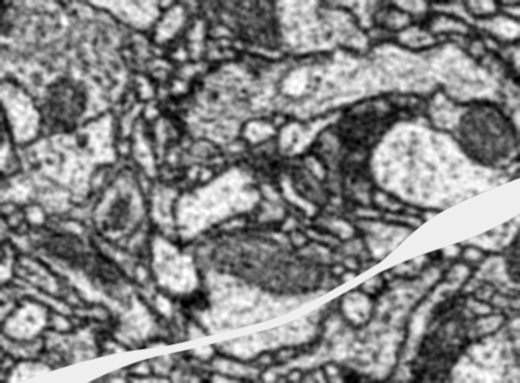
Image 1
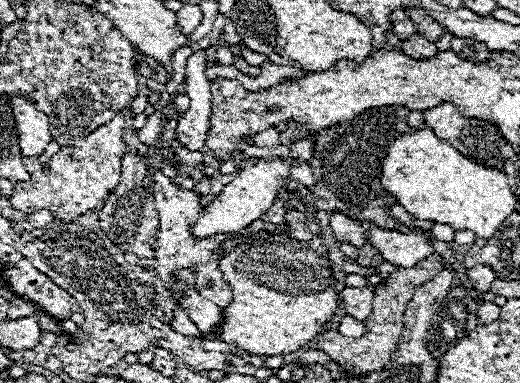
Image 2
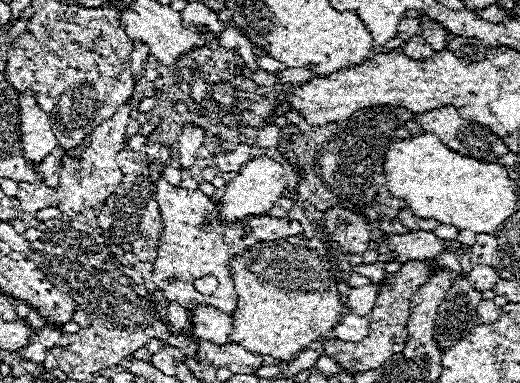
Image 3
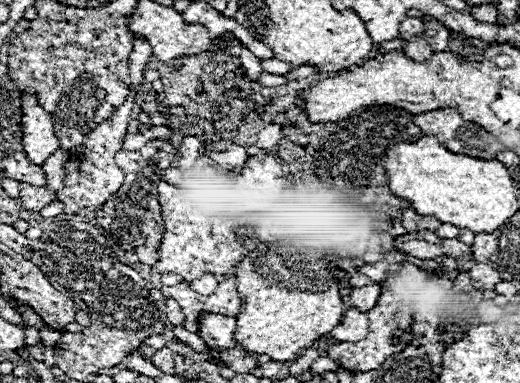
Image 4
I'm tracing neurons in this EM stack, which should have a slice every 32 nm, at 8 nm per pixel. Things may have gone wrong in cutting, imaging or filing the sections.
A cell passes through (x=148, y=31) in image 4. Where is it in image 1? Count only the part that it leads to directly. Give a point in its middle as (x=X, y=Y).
(x=132, y=5)

